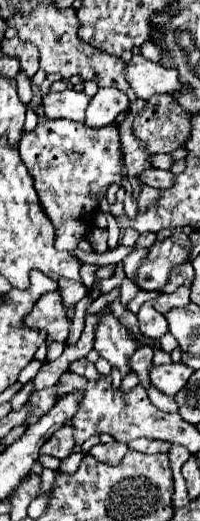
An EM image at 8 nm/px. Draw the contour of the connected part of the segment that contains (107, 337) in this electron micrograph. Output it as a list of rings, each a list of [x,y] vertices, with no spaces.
[[[112,313],[98,319],[98,325],[94,329],[94,349],[100,357],[110,361],[112,367],[118,367],[122,377],[130,373],[128,361],[136,347],[138,343],[128,337],[126,327]]]

